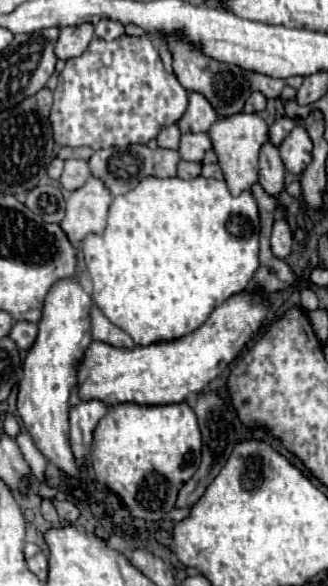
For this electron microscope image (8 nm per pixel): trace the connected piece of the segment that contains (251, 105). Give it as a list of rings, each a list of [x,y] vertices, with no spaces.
[[[252,93],[248,99],[246,99],[246,105],[244,105],[244,111],[246,113],[260,113],[266,109],[266,97],[262,93]]]

